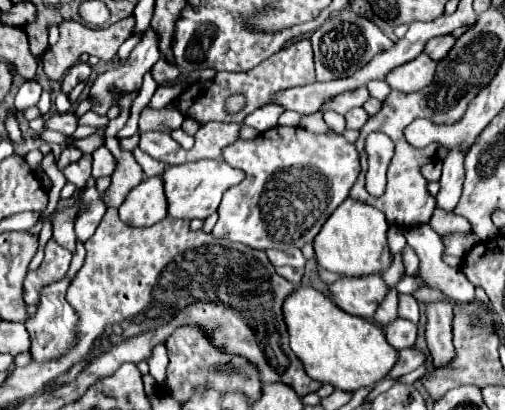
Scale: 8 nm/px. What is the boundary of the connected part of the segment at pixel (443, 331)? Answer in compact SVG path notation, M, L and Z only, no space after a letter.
M436 302L426 306L428 324L426 324L426 344L434 368L448 364L454 358L452 346L452 306L448 302Z

